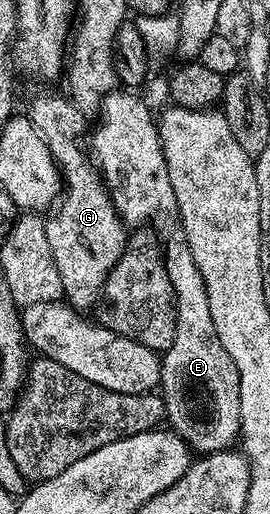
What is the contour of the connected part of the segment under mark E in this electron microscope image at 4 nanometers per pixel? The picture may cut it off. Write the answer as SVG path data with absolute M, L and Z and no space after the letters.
M118 88L103 98L96 115L98 127L95 130L93 127L88 146L101 173L102 183L110 193L114 210L123 223L133 228L159 218L170 233L164 245L164 257L168 280L174 289L178 319L176 336L161 355L161 405L165 417L166 414L170 417L169 429L179 434L191 451L199 455L216 454L231 449L242 433L240 376L232 356L224 352L224 344L220 344L220 336L216 336L204 276L200 276L200 268L196 268L196 260L192 260L186 235L176 221L178 205L172 192L172 180L168 180L168 164L164 160L155 115L150 115L149 108L134 94L137 93Z

